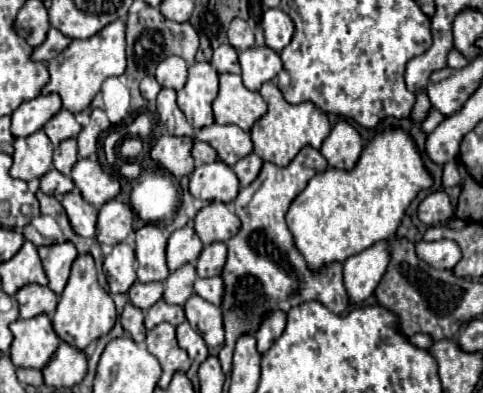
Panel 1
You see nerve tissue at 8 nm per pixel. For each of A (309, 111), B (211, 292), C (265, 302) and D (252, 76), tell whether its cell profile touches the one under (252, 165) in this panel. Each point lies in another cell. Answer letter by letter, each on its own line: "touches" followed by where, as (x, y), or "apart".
A: touches (259, 156)
B: apart
C: touches (255, 177)
D: apart

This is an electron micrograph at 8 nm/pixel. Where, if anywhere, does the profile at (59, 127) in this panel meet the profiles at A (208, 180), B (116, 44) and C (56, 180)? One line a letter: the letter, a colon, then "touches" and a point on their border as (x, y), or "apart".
A: apart
B: touches (69, 111)
C: apart

